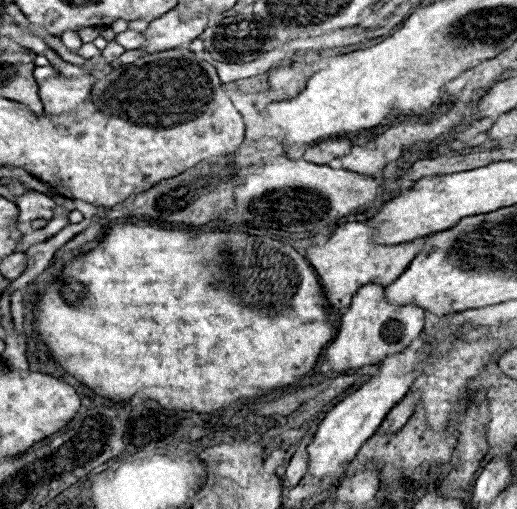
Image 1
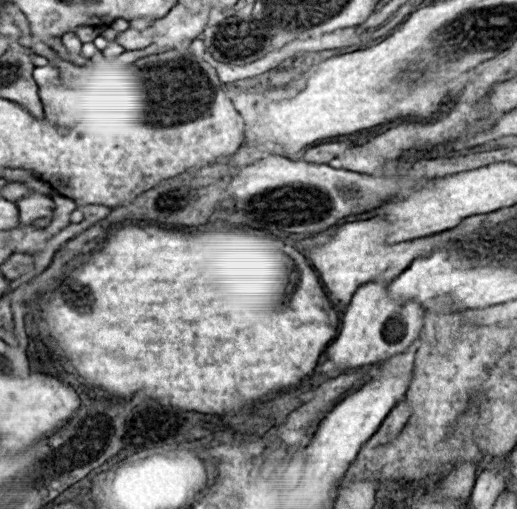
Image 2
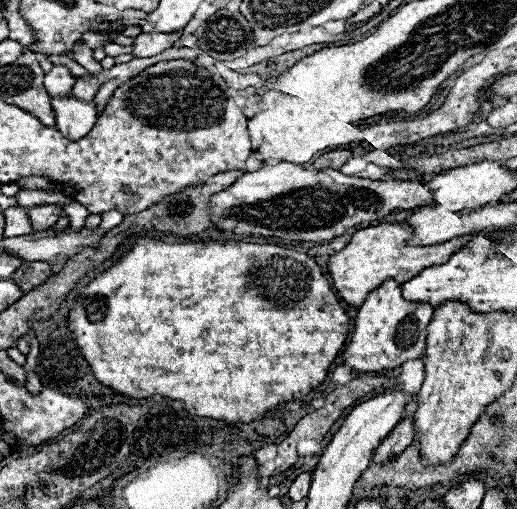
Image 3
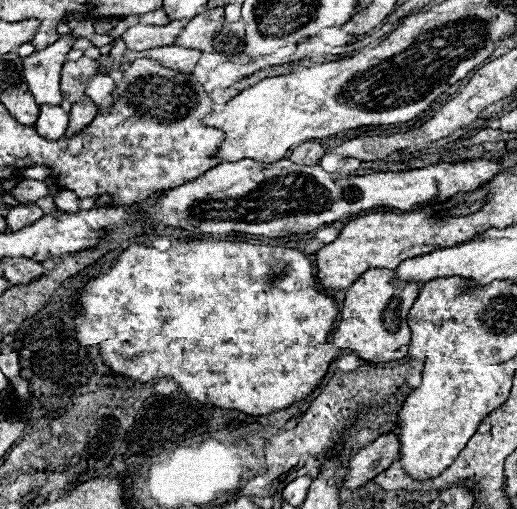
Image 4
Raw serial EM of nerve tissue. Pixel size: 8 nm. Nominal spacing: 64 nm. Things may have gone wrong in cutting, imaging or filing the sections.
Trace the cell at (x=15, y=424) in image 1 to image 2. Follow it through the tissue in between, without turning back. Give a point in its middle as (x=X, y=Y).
(x=18, y=411)

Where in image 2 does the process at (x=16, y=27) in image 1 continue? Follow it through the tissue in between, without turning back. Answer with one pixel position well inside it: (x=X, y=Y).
(x=37, y=49)

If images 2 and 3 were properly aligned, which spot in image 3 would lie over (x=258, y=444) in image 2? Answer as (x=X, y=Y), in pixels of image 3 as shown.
(x=269, y=451)

